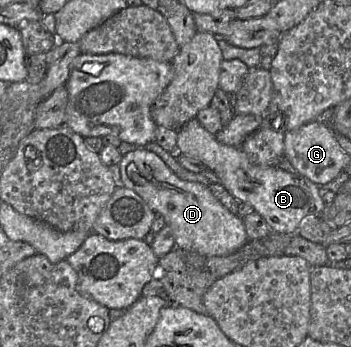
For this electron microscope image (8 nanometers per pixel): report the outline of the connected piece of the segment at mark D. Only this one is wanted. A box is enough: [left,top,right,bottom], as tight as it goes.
[119,148,248,257]

